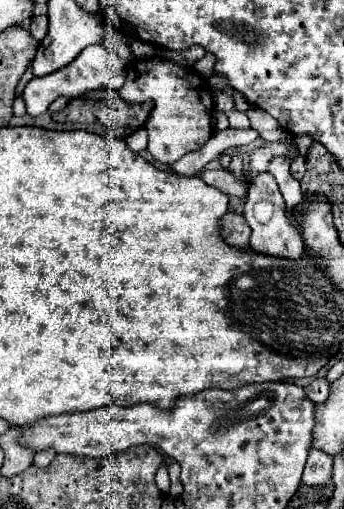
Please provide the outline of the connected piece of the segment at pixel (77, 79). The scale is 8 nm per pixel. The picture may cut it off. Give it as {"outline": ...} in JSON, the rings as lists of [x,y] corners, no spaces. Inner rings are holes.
{"outline":[[[92,44],[90,48],[86,48],[86,52],[82,52],[72,64],[68,64],[66,68],[54,72],[54,74],[48,74],[48,76],[42,76],[42,78],[32,78],[26,88],[24,88],[24,104],[26,104],[26,112],[30,116],[40,116],[48,110],[48,106],[60,98],[60,96],[66,96],[66,98],[78,98],[90,90],[98,90],[100,88],[120,88],[124,84],[124,76],[126,76],[126,64],[110,54],[102,44]]]}

